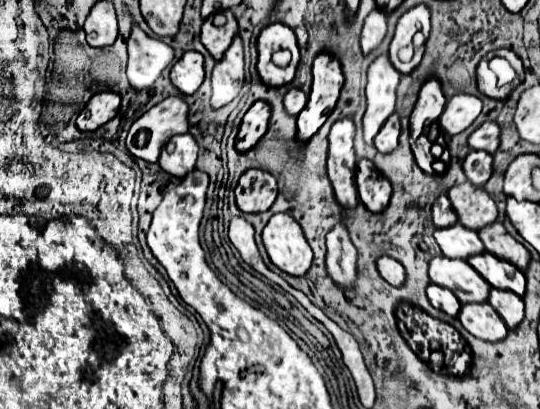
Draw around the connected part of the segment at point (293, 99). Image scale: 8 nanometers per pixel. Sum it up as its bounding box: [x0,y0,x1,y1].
[284,87,308,115]

